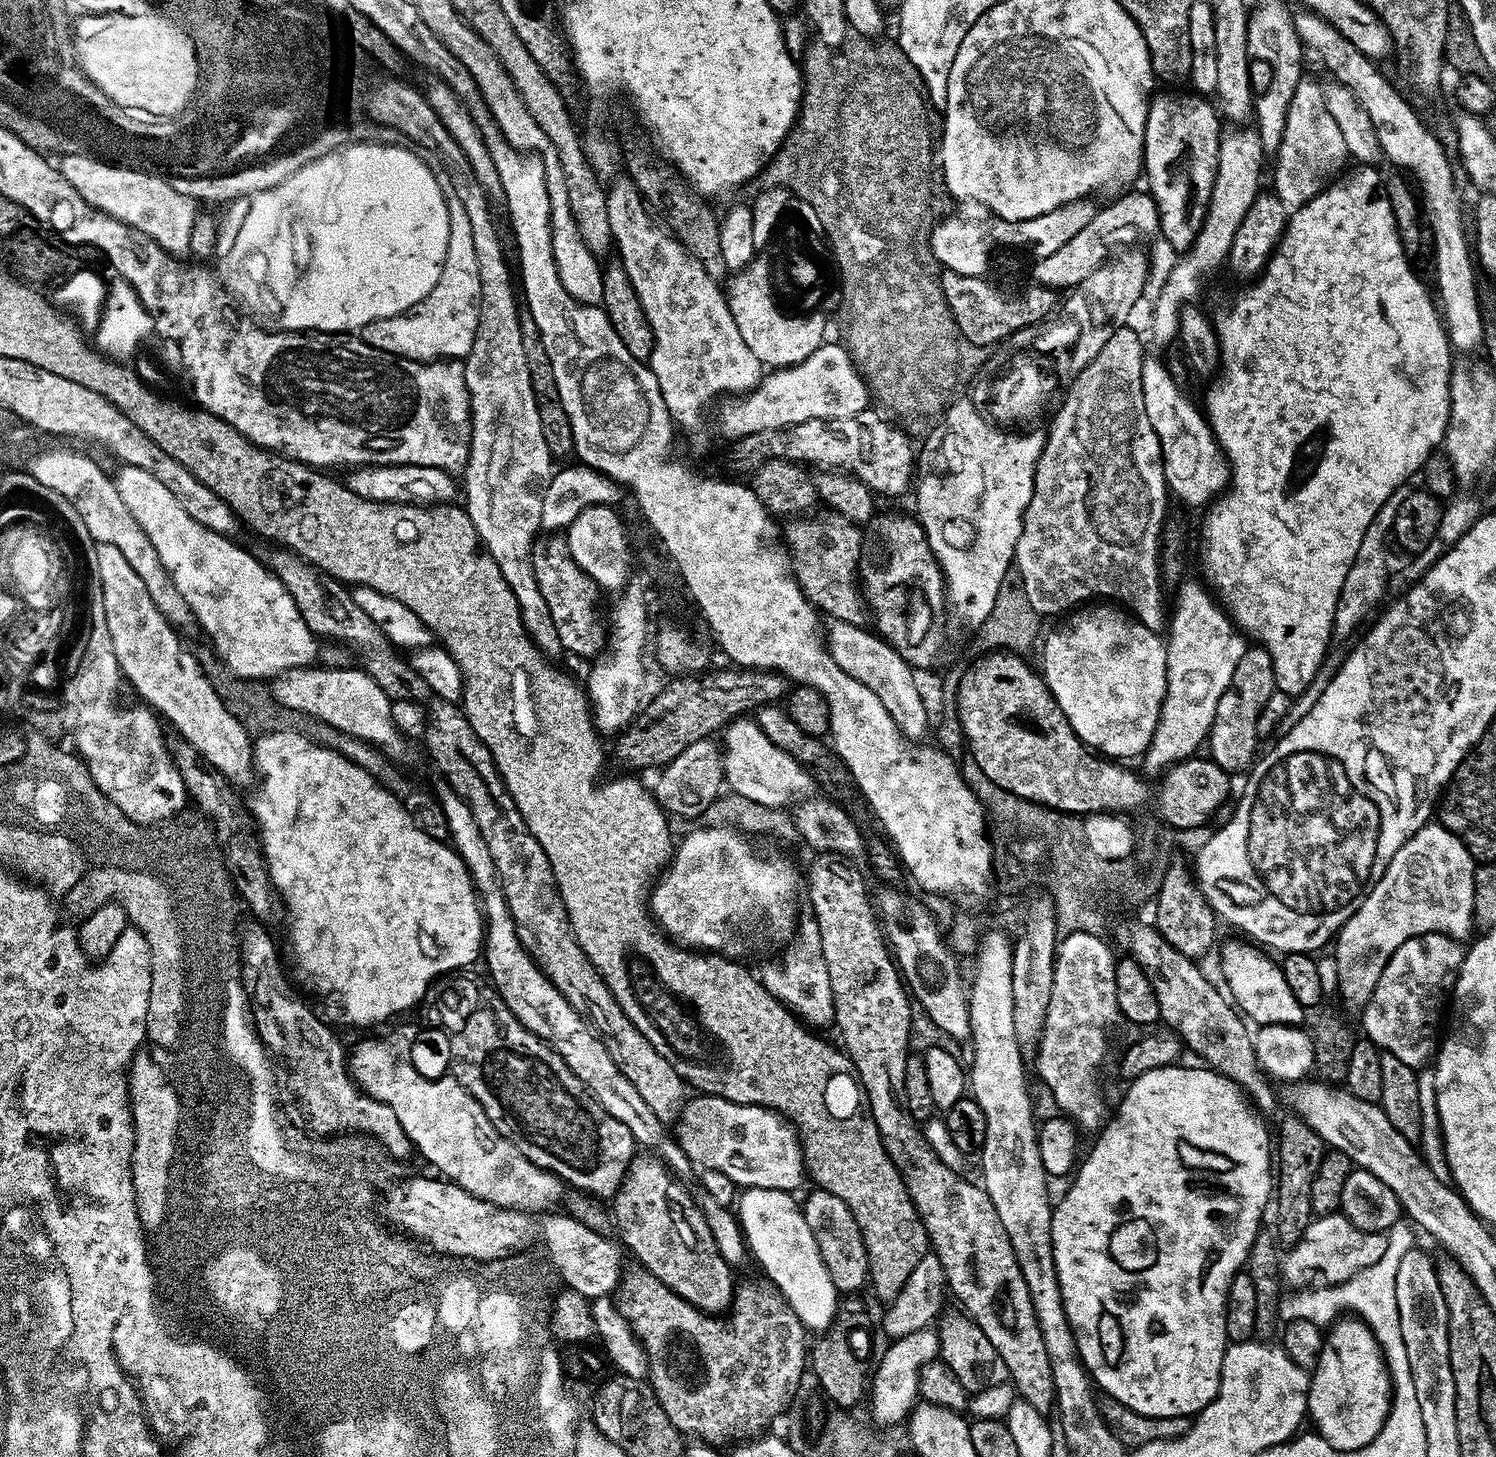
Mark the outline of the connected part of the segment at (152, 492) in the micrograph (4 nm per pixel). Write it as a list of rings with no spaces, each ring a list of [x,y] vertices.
[[[127,466],[121,467],[120,470],[120,473],[115,473],[114,481],[116,484],[116,490],[122,498],[122,502],[124,502],[128,509],[134,513],[140,524],[143,525],[149,533],[151,533],[150,537],[152,543],[155,544],[157,548],[158,558],[161,563],[164,564],[164,567],[170,571],[172,578],[182,589],[184,595],[188,598],[194,598],[194,596],[197,596],[197,598],[200,599],[196,601],[193,599],[191,601],[191,611],[194,613],[195,621],[197,618],[203,630],[212,638],[212,644],[217,654],[222,658],[223,661],[221,661],[221,663],[225,666],[225,669],[231,675],[237,676],[240,679],[255,680],[258,682],[261,680],[272,680],[276,677],[285,675],[290,671],[302,670],[306,667],[311,667],[317,661],[315,658],[318,654],[319,641],[310,628],[306,626],[306,622],[302,620],[302,614],[298,612],[295,601],[291,594],[289,594],[288,590],[284,588],[282,582],[276,576],[275,571],[273,571],[271,567],[264,567],[263,564],[260,564],[248,548],[239,548],[239,546],[235,544],[237,542],[235,539],[222,536],[220,533],[215,533],[214,530],[210,530],[206,526],[200,525],[194,520],[194,518],[190,518],[190,516],[186,514],[186,511],[183,510],[182,506],[178,504],[178,501],[176,501],[176,498],[174,498],[170,490],[168,490],[166,486],[162,486],[162,483],[157,481],[154,474],[150,474],[144,469]]]

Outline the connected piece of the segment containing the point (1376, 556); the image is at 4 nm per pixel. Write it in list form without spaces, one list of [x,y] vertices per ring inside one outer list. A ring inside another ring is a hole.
[[[1397,490],[1394,494],[1390,494],[1390,498],[1386,498],[1382,510],[1378,510],[1378,514],[1374,514],[1374,522],[1370,522],[1370,530],[1366,530],[1366,534],[1362,538],[1362,546],[1358,546],[1358,554],[1346,574],[1346,582],[1342,584],[1338,606],[1334,614],[1332,630],[1337,637],[1350,635],[1359,626],[1364,615],[1371,610],[1372,604],[1382,599],[1384,592],[1389,591],[1388,548],[1384,543],[1387,542],[1388,536],[1390,540],[1392,524],[1396,521],[1398,506],[1402,506],[1404,497],[1405,493]]]

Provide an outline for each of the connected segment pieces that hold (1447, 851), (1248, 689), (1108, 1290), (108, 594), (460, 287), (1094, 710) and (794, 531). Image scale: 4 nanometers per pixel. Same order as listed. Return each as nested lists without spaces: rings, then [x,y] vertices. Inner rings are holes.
[[[1438,822],[1425,824],[1402,845],[1379,880],[1367,889],[1366,895],[1355,905],[1352,917],[1334,937],[1336,984],[1340,987],[1340,1000],[1346,1007],[1364,1009],[1374,994],[1374,986],[1378,986],[1378,978],[1382,978],[1386,962],[1390,962],[1394,950],[1398,950],[1402,942],[1431,932],[1441,932],[1443,936],[1464,942],[1476,920],[1477,867],[1477,861],[1469,854],[1465,844]]]
[[[1248,646],[1242,658],[1238,658],[1238,666],[1229,686],[1218,699],[1206,741],[1206,748],[1212,751],[1209,752],[1210,759],[1224,772],[1235,774],[1251,769],[1258,756],[1256,747],[1260,744],[1260,716],[1265,715],[1266,702],[1270,702],[1276,691],[1276,671],[1270,654],[1263,646]]]
[[[1173,1062],[1164,1068],[1146,1070],[1127,1085],[1128,1093],[1121,1098],[1116,1117],[1099,1129],[1092,1153],[1085,1158],[1084,1165],[1082,1160],[1080,1173],[1079,1168],[1075,1173],[1076,1181],[1052,1213],[1052,1259],[1056,1262],[1056,1281],[1060,1284],[1064,1313],[1072,1326],[1075,1347],[1080,1347],[1078,1356],[1087,1375],[1091,1379],[1093,1376],[1112,1395],[1109,1397],[1115,1403],[1165,1422],[1171,1421],[1171,1416],[1195,1417],[1218,1394],[1224,1354],[1230,1344],[1224,1321],[1228,1288],[1243,1269],[1240,1267],[1247,1262],[1252,1243],[1260,1232],[1264,1207],[1267,1204],[1269,1207],[1274,1196],[1274,1148],[1271,1143],[1268,1145],[1268,1128],[1263,1118],[1248,1105],[1245,1089],[1211,1067],[1179,1068],[1178,1065]]]
[[[96,544],[96,550],[95,565],[101,576],[114,654],[127,683],[129,680],[148,699],[147,705],[165,721],[168,719],[167,723],[232,785],[241,788],[250,783],[256,774],[255,747],[244,728],[245,723],[228,712],[199,662],[180,645],[177,629],[159,612],[145,583],[126,562],[122,550],[113,544]],[[136,616],[152,620],[152,624],[136,624]]]
[[[453,199],[449,203],[448,221],[450,234],[446,246],[446,258],[442,266],[442,274],[427,298],[418,302],[414,308],[402,316],[391,316],[385,320],[375,320],[366,327],[359,329],[359,339],[381,352],[393,352],[408,358],[432,360],[435,358],[464,358],[471,350],[475,331],[479,320],[479,274],[477,257],[474,254],[474,234],[470,234],[470,218],[462,213],[461,203]]]
[[[1108,602],[1081,607],[1073,611],[1068,618],[1065,624],[1058,625],[1042,640],[1042,675],[1044,683],[1048,685],[1048,691],[1058,702],[1062,714],[1066,714],[1073,732],[1089,749],[1108,758],[1143,757],[1151,744],[1156,723],[1159,722],[1160,708],[1167,690],[1164,677],[1165,641],[1144,624],[1133,619],[1127,611]]]
[[[839,514],[831,515],[820,516],[813,524],[807,524],[804,518],[800,518],[797,519],[800,520],[797,524],[789,526],[788,540],[792,543],[791,570],[801,590],[821,613],[829,612],[833,621],[863,625],[866,600],[861,589],[852,585],[858,556],[857,553],[856,556],[852,553],[852,548],[848,545],[848,536],[844,533],[844,517]]]

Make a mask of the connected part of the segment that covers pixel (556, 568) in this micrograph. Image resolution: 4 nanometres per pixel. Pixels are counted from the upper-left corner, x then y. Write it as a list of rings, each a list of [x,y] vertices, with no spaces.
[[[548,534],[544,537],[544,541],[541,539],[533,547],[532,562],[536,581],[542,590],[542,598],[546,598],[554,630],[560,639],[560,647],[565,653],[595,657],[605,647],[606,628],[604,624],[600,625],[599,618],[592,613],[593,581],[589,580],[574,562],[569,541],[563,535]]]

